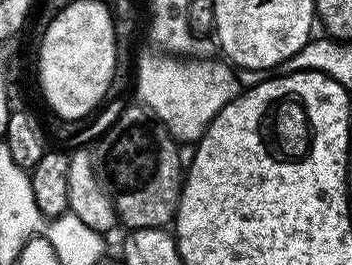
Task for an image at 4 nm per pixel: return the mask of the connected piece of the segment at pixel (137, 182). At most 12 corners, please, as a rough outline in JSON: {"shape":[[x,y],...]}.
{"shape":[[143,105],[93,144],[124,228],[166,228],[180,144]]}

